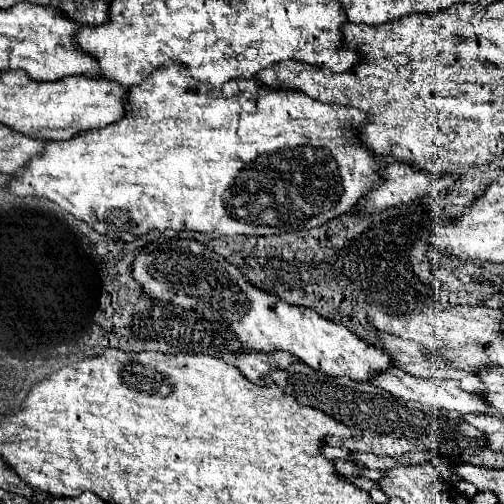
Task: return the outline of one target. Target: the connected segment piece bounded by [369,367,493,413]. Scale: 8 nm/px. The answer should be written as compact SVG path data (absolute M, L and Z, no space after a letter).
M397 367L385 369L385 371L377 371L377 375L369 377L369 383L377 385L379 389L405 399L405 401L417 401L417 403L425 403L429 407L437 407L437 409L447 409L447 411L457 411L457 413L491 413L493 409L483 403L483 399L475 393L467 393L463 391L455 381L451 379L427 379L427 377L415 377L409 375Z

